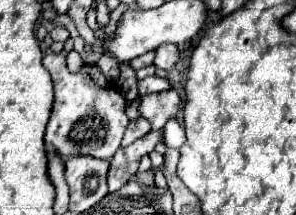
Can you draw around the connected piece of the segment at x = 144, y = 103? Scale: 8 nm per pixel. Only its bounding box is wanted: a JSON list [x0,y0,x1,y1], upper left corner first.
[138,89,180,131]

